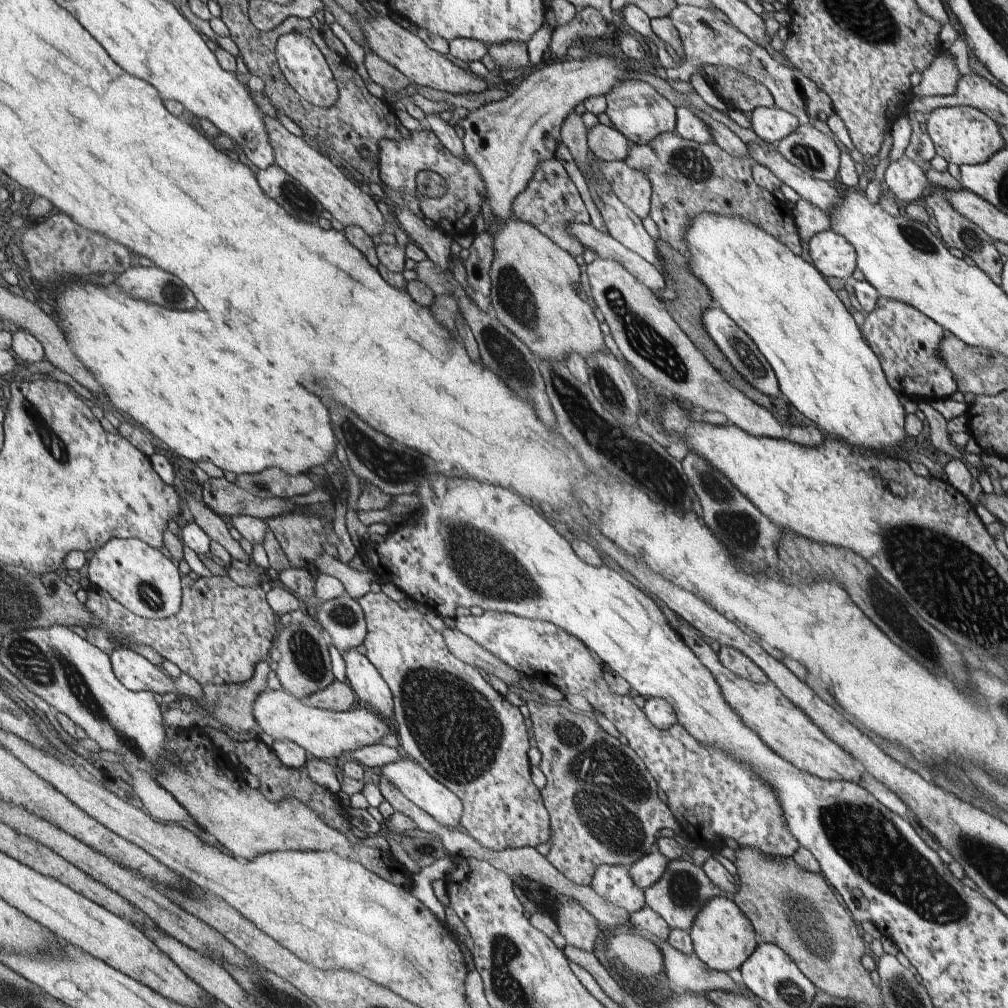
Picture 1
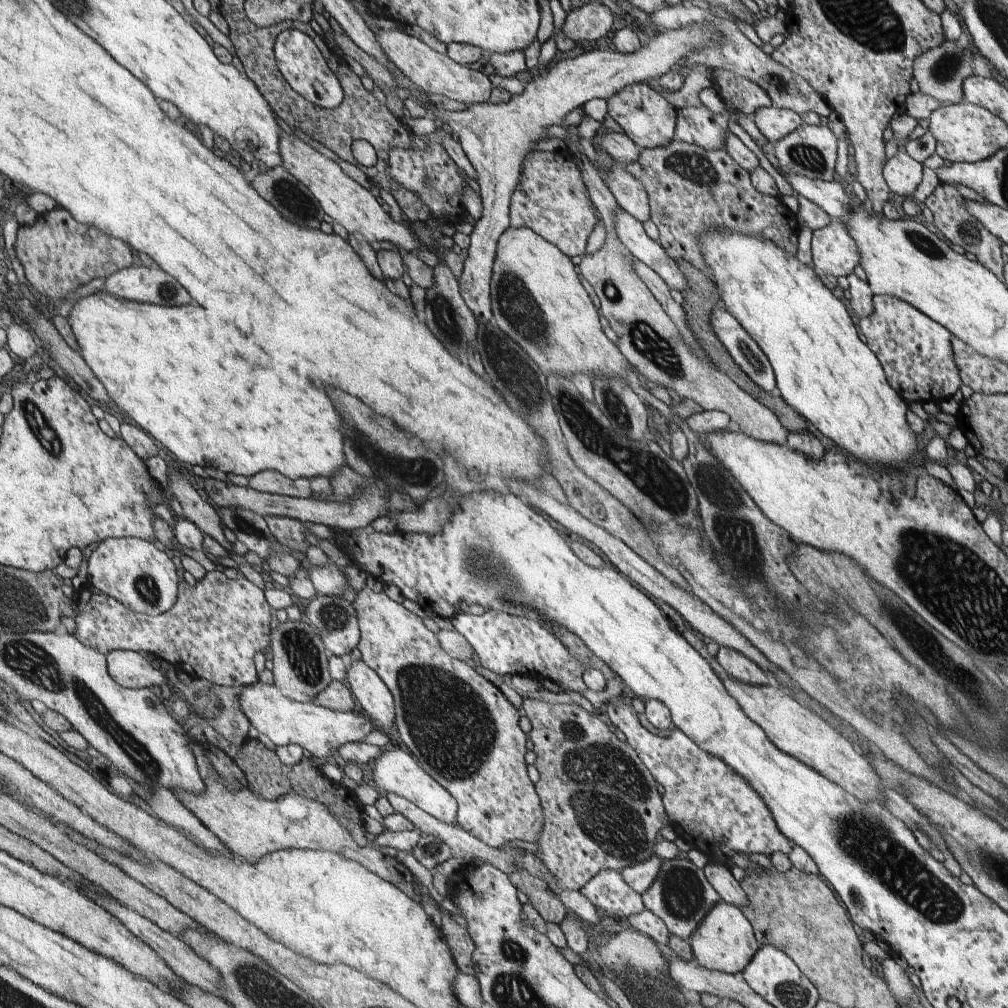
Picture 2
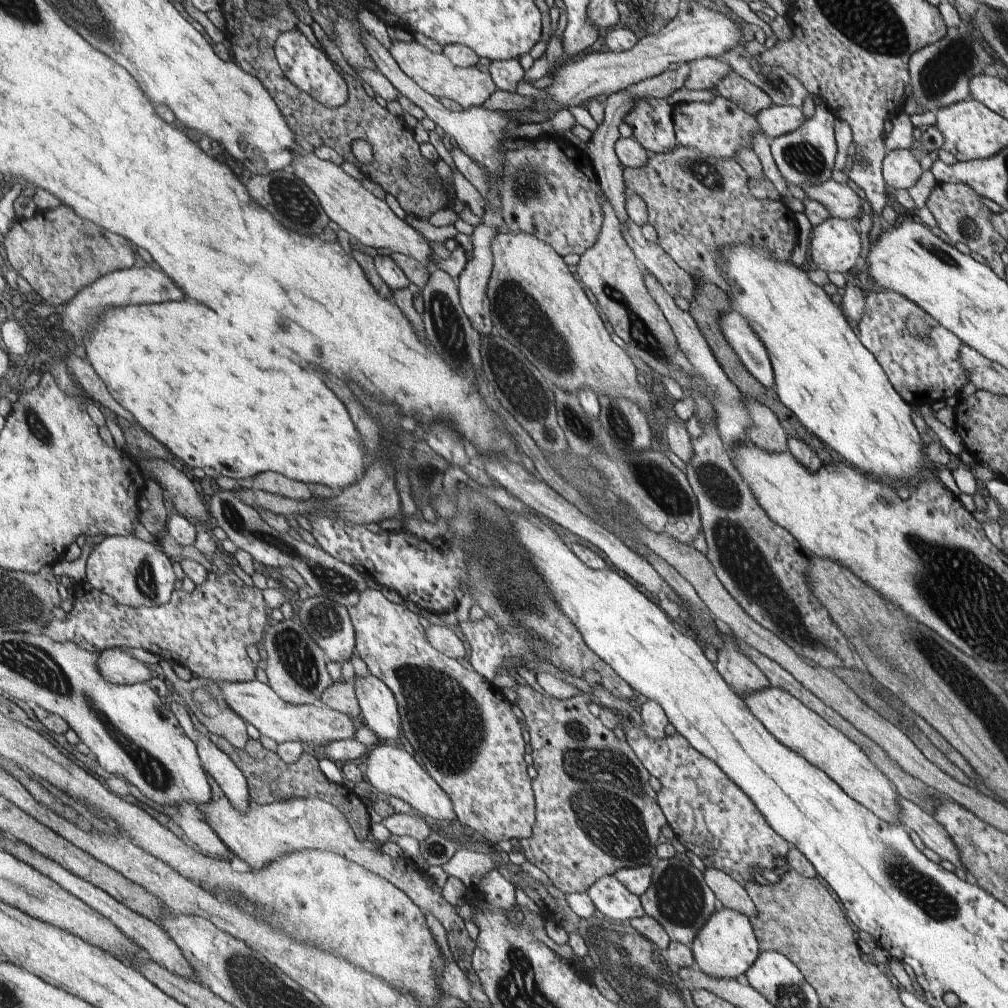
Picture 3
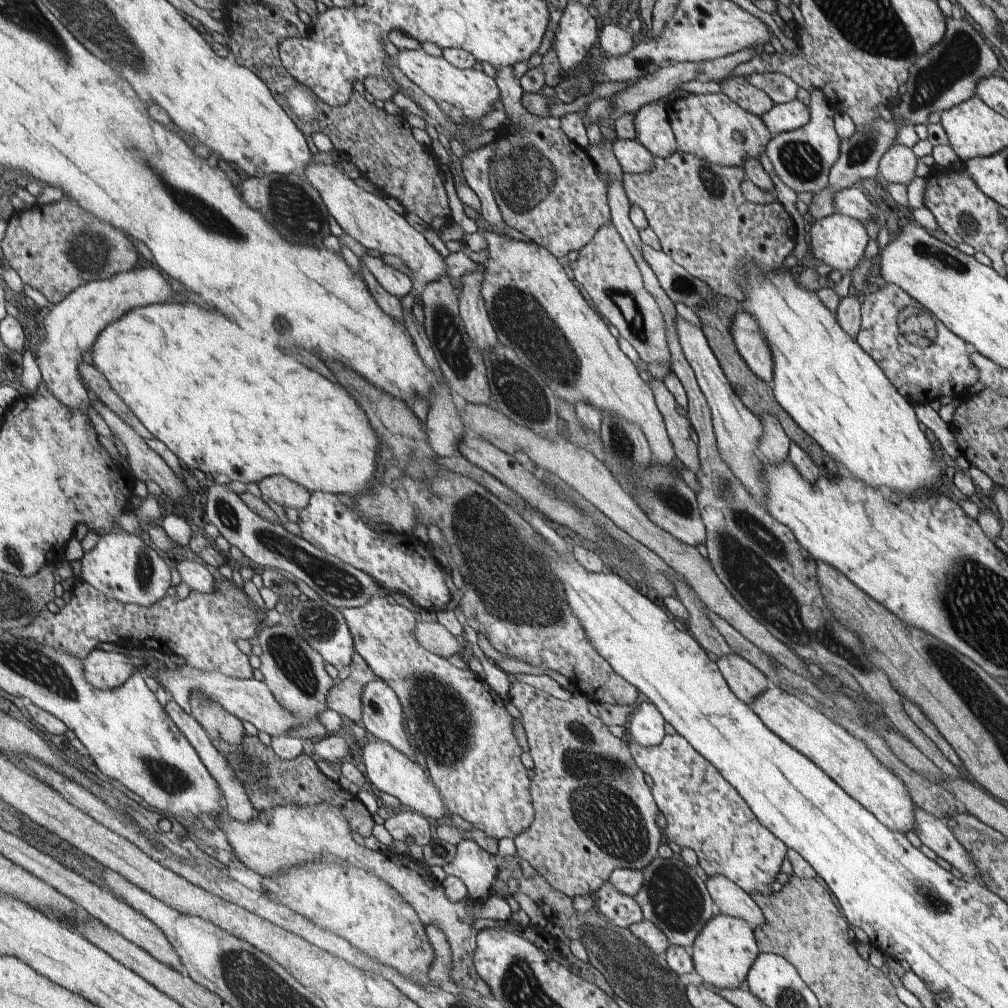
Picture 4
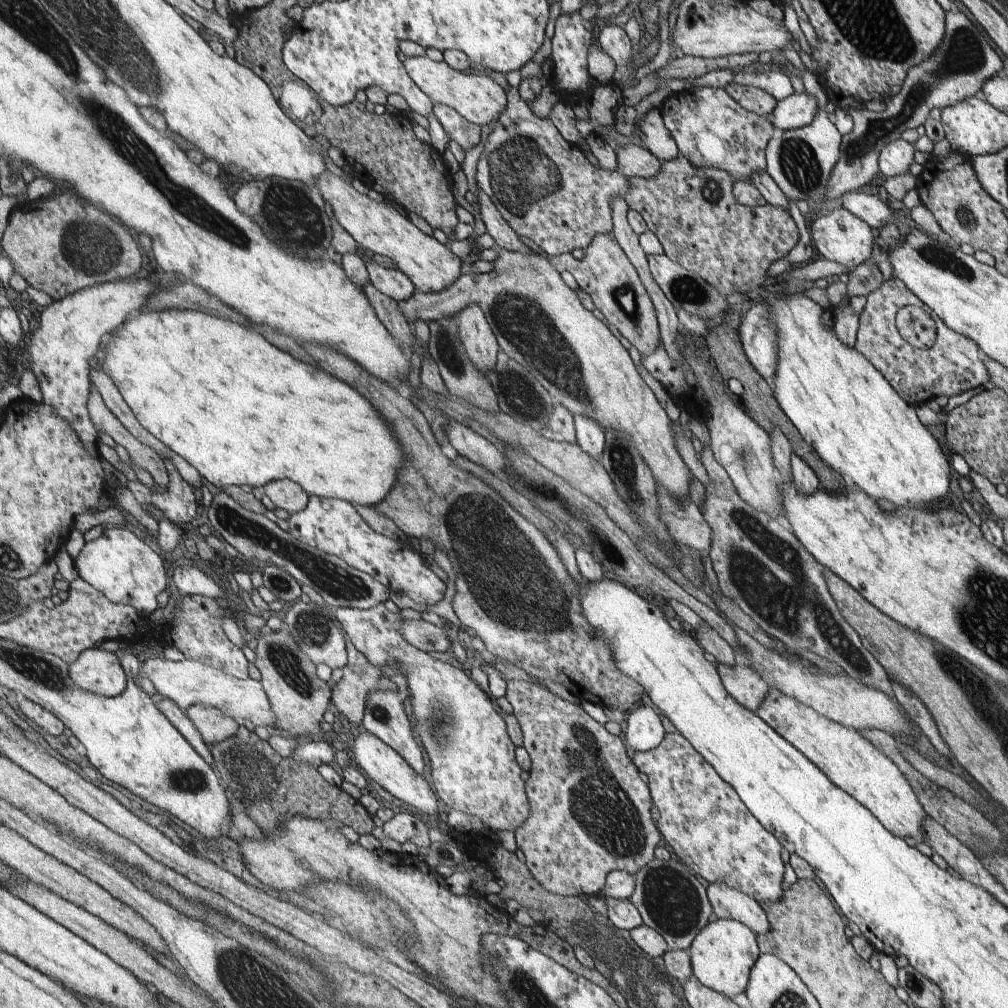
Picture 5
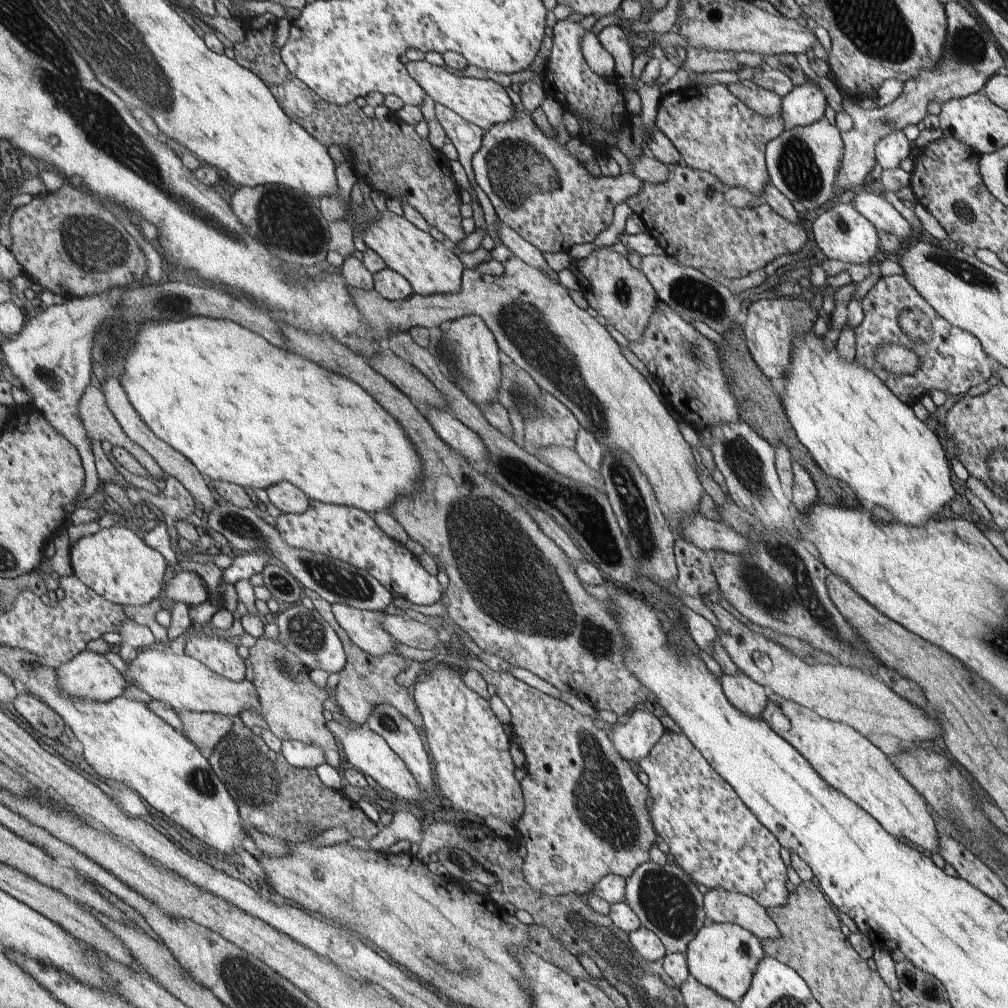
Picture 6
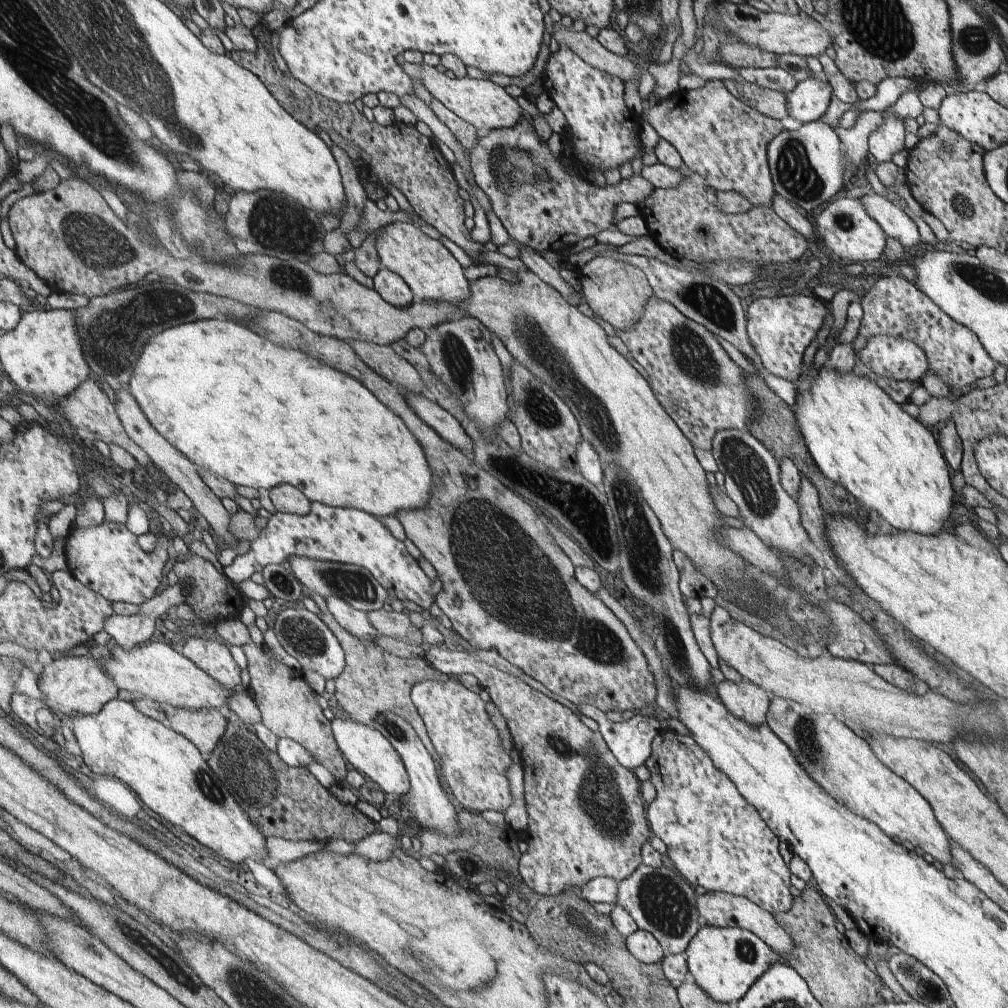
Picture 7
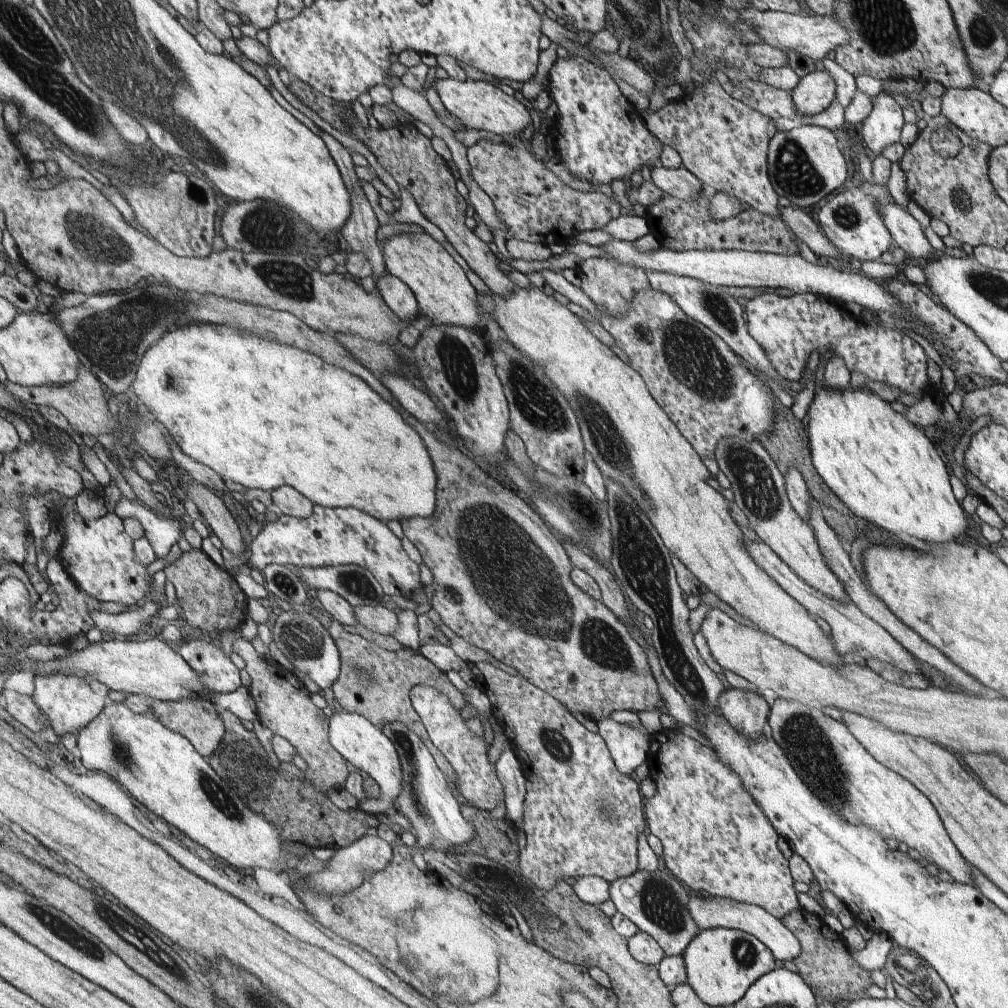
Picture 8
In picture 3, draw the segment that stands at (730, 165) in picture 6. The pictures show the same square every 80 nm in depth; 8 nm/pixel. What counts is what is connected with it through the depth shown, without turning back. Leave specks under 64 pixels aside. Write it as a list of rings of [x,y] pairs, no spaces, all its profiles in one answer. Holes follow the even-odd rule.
[[[719,96],[711,104],[680,102],[672,105],[672,120],[678,144],[701,150],[717,159],[735,158],[738,149],[752,148],[752,132],[761,131],[755,116],[744,112],[737,104]]]

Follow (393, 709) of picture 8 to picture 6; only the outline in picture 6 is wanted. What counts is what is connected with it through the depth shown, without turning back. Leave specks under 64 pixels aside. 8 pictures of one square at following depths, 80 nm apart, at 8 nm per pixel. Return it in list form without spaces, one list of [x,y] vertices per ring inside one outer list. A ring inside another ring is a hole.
[[[303,587],[304,596],[308,596],[312,600],[315,609],[329,622],[336,634],[340,637],[347,656],[345,667],[339,672],[339,681],[334,693],[334,700],[342,709],[340,711],[350,718],[352,724],[356,726],[366,726],[367,718],[370,716],[372,709],[380,703],[390,703],[396,707],[412,724],[416,725],[423,731],[423,716],[420,714],[419,708],[415,705],[415,699],[412,696],[411,689],[405,689],[398,685],[396,677],[402,671],[408,668],[409,661],[396,653],[388,653],[380,657],[373,657],[348,636],[348,633],[339,626],[338,621],[334,618],[332,605],[324,600],[316,591]]]

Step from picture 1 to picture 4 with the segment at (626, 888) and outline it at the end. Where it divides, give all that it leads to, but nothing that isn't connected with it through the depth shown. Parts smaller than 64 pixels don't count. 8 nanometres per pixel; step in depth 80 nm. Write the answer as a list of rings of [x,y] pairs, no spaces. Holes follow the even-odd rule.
[[[610,881],[591,895],[595,909],[616,926],[629,928],[643,919],[643,909],[633,896],[621,893]]]

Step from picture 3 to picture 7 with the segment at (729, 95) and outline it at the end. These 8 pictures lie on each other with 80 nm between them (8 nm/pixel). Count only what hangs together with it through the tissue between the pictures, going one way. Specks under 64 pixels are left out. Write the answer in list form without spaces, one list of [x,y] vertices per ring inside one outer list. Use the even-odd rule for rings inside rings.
[[[724,79],[723,83],[736,98],[764,116],[782,119],[789,115],[787,98],[781,92],[759,87],[743,79],[740,81]]]

